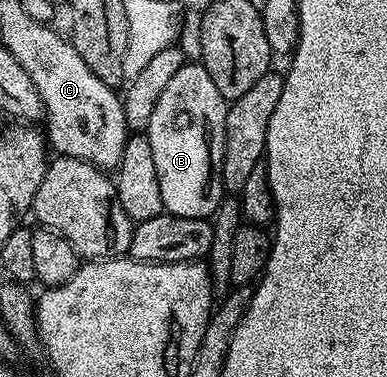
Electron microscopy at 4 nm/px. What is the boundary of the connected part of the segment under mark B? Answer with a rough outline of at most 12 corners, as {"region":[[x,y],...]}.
{"region":[[201,62],[168,81],[150,138],[163,208],[224,198],[228,100]]}

